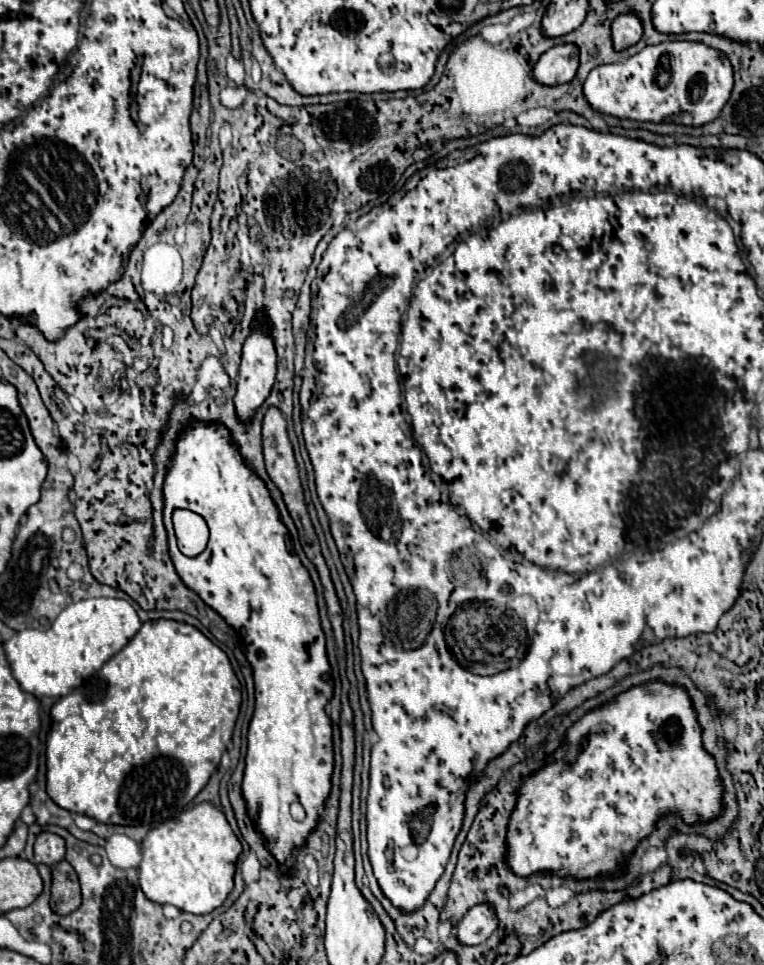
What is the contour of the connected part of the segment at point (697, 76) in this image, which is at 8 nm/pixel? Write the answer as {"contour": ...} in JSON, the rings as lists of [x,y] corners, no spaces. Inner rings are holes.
{"contour":[[[662,42],[662,44],[658,44],[658,46],[646,46],[642,52],[638,52],[638,54],[632,56],[632,58],[628,58],[626,62],[620,62],[620,64],[604,64],[604,66],[594,68],[594,70],[588,74],[586,82],[584,82],[584,98],[586,98],[586,102],[590,104],[592,110],[602,112],[602,114],[610,114],[610,116],[620,118],[620,120],[662,122],[664,118],[668,118],[668,122],[674,120],[676,124],[684,124],[684,126],[704,126],[704,124],[708,124],[708,122],[712,122],[712,120],[718,118],[720,110],[724,108],[726,100],[730,98],[732,82],[734,82],[734,80],[732,80],[732,66],[730,66],[728,58],[726,58],[722,52],[712,50],[712,48],[708,48],[708,46],[704,46],[704,44],[698,44],[698,42]]]}

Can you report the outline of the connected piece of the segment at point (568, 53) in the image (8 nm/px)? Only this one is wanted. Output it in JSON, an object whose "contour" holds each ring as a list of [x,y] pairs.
{"contour":[[[574,44],[554,46],[540,56],[534,66],[534,80],[546,86],[566,84],[578,70],[578,48]]]}

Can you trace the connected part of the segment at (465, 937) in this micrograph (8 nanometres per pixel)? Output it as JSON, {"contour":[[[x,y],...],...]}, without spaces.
{"contour":[[[478,904],[456,924],[456,938],[460,944],[476,946],[482,944],[496,930],[496,916],[490,904]]]}

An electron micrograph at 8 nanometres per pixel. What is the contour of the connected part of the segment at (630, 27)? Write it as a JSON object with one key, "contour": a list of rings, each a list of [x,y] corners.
{"contour":[[[620,14],[612,22],[612,44],[616,52],[634,46],[642,38],[642,24],[634,14]]]}

